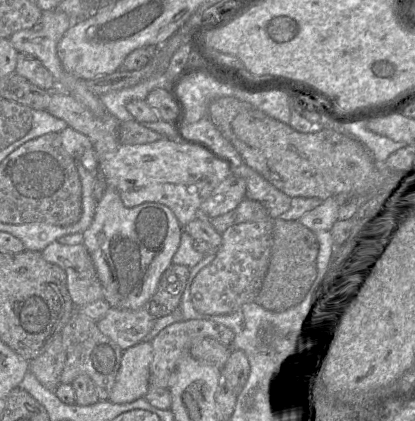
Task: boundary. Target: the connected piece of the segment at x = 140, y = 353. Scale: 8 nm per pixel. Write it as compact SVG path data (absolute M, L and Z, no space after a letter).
M148 341L123 351L121 366L108 401L113 404L126 404L144 398L150 386L152 358L152 345Z

